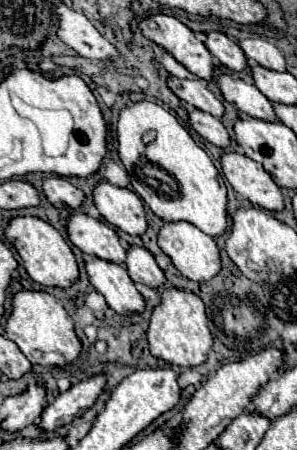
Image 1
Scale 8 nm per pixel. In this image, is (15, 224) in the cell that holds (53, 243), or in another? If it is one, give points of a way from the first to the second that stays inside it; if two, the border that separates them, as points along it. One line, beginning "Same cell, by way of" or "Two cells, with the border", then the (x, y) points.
Same cell, by way of (30, 242)

